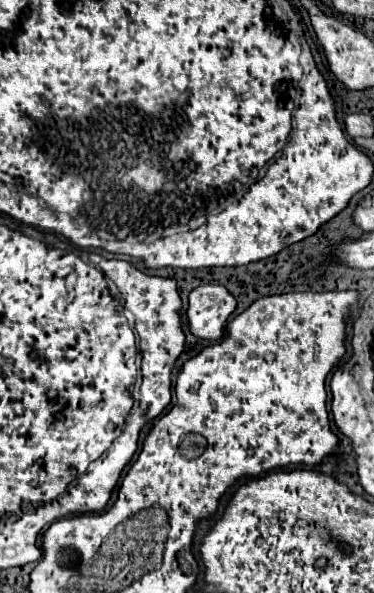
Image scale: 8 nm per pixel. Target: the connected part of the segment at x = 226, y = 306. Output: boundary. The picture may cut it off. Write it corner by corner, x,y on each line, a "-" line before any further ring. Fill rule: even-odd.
200,285
190,293
190,307
186,311
190,331
202,339
220,339
226,331
228,317
236,311
236,299
222,285

